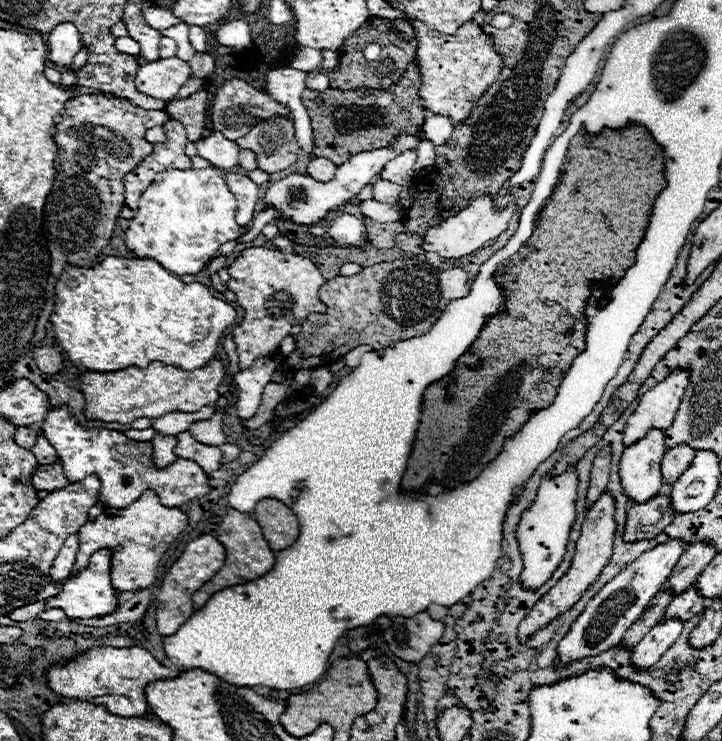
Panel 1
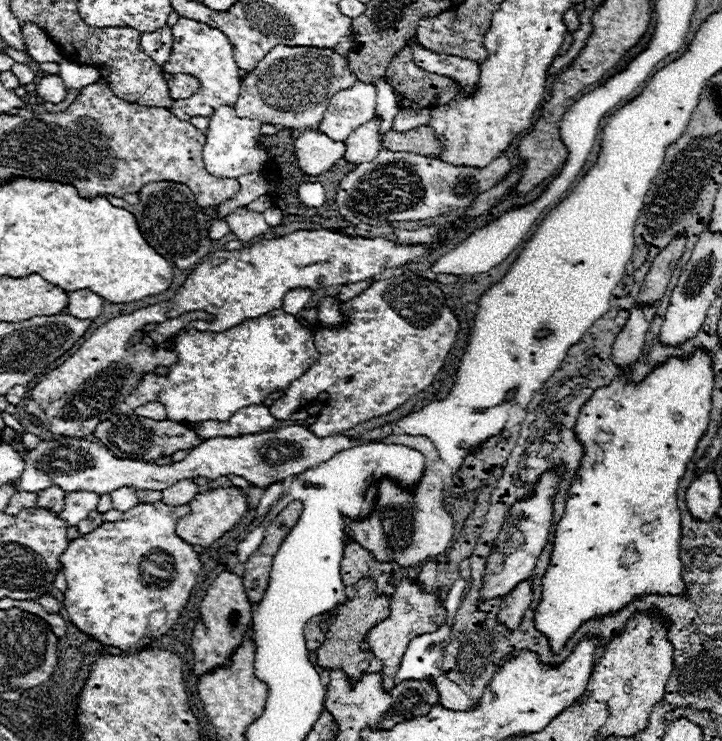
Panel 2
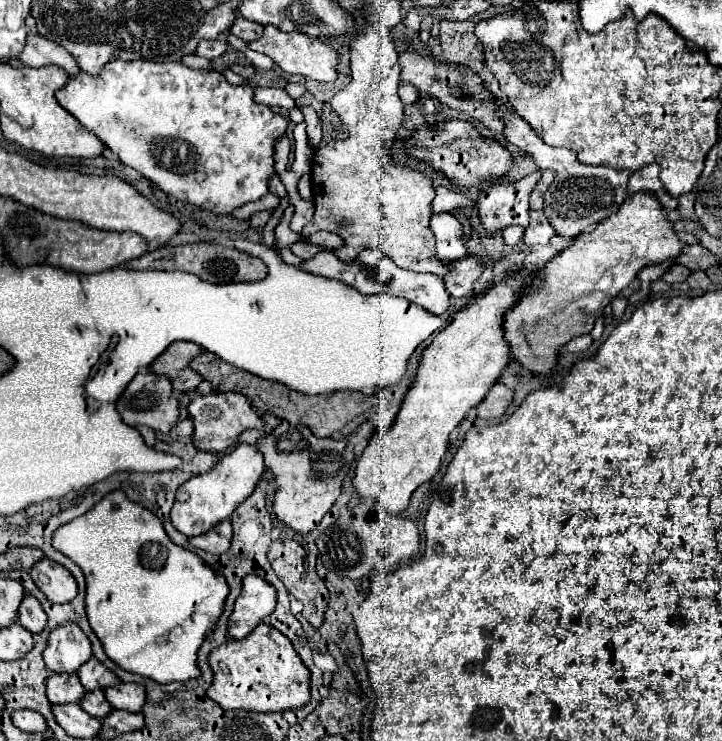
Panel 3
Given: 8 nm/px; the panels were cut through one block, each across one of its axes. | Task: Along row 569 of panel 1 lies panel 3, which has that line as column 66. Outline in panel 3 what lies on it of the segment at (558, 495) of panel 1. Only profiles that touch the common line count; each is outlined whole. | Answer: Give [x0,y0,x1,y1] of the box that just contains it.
[52,490,228,684]

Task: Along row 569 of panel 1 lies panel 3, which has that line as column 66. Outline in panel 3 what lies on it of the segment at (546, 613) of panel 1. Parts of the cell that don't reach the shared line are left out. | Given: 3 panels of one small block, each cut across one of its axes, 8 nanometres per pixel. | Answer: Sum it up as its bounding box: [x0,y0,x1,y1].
[30,558,78,604]

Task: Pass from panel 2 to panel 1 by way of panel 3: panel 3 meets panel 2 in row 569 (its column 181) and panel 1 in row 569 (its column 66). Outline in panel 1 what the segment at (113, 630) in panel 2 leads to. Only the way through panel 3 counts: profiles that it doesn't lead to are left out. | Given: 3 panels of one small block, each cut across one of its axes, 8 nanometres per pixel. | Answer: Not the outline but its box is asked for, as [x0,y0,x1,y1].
[46,550,118,618]

